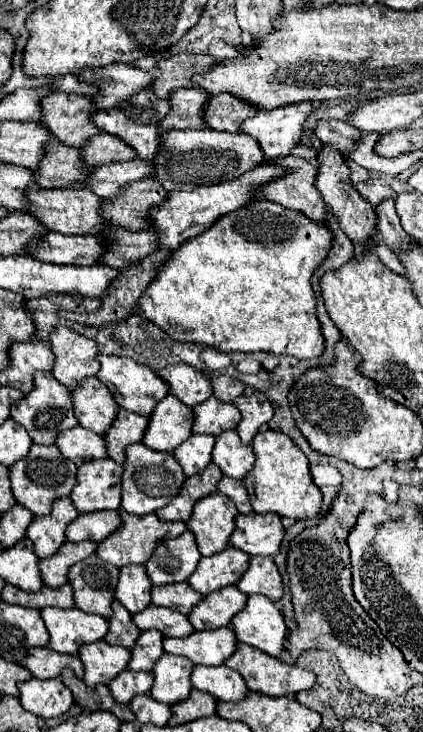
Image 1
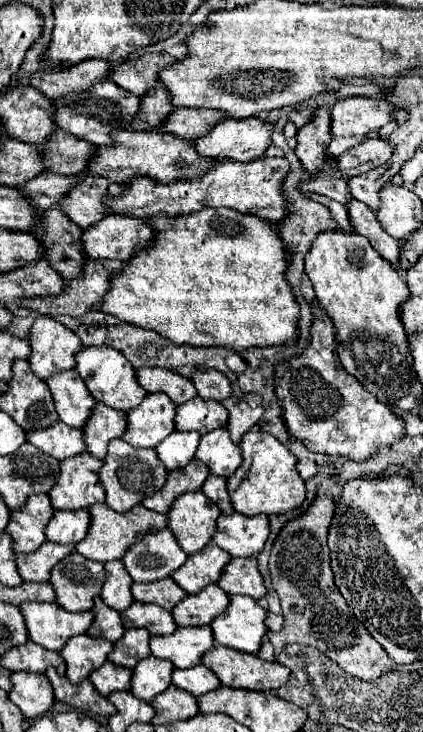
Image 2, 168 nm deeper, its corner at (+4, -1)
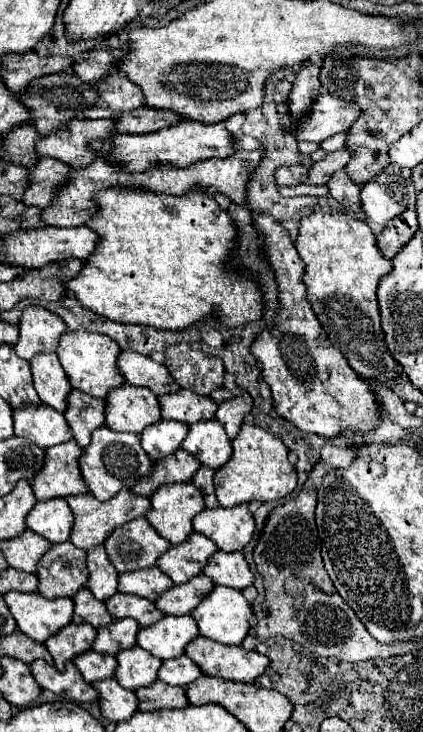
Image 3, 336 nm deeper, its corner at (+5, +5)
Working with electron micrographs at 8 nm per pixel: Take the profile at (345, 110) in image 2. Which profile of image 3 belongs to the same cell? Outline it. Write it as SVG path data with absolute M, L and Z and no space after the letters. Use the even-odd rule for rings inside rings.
M319 94L309 116L299 126L291 126L291 134L297 140L323 142L333 134L347 132L355 118L359 118L359 106L355 106L355 102L345 102L331 94Z

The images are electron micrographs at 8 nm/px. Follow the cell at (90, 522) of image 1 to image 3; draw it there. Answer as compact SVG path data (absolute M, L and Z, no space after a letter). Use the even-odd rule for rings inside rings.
M53 498L35 504L35 508L27 516L27 528L59 544L69 540L73 518L75 516L69 504L63 498Z

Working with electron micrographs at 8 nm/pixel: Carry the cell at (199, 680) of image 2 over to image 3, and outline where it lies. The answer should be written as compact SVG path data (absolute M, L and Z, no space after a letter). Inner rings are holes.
M185 654L181 658L165 660L159 668L159 680L173 686L187 686L195 682L199 676L203 676L199 666L195 666L195 662L191 662L191 658L187 658Z

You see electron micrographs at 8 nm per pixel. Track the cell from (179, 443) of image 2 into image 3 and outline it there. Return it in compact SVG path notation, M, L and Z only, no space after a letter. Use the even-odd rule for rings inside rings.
M161 420L143 430L141 446L153 460L163 460L181 448L181 442L185 440L187 430L189 426L183 422Z

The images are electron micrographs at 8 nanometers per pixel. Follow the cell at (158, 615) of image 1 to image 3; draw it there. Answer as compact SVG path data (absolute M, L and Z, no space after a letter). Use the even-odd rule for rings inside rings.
M117 592L105 604L113 618L135 618L139 622L139 626L153 626L155 622L159 622L163 618L163 614L155 606L155 602L133 596L133 594Z

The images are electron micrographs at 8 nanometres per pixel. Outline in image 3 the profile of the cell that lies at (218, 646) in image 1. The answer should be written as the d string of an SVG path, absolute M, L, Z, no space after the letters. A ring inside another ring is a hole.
M165 616L161 622L141 628L137 644L155 658L169 660L181 656L195 636L199 636L199 628L191 616Z

